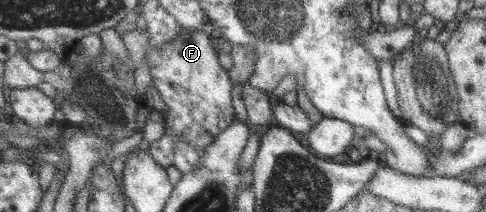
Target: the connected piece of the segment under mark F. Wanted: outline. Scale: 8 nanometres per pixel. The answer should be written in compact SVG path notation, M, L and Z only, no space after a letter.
M180 29L172 38L169 38L169 41L163 42L160 46L150 49L145 53L146 66L148 67L151 76L151 85L158 91L165 106L165 128L163 135L158 138L158 140L154 140L154 142L149 144L147 154L150 155L156 161L156 164L159 164L163 169L167 169L173 165L174 141L182 141L182 143L186 143L186 145L194 148L194 150L200 153L204 150L204 147L208 147L208 143L212 142L217 134L220 134L220 132L236 119L232 106L230 105L230 90L232 89L233 84L227 70L222 68L218 63L218 51L219 49L215 46L212 37L204 33L204 31Z

